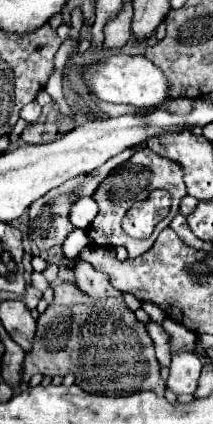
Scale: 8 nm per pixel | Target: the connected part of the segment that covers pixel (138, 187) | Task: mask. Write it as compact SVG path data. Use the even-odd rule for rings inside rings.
M139 149L133 153L133 157L129 161L125 161L123 165L119 165L117 169L113 169L109 173L109 177L105 177L99 187L95 189L93 193L93 199L97 201L99 205L99 213L95 215L93 223L89 225L87 229L87 237L89 237L89 245L93 247L119 247L123 245L127 251L129 251L129 257L139 257L143 255L145 251L149 251L149 247L155 243L159 231L163 227L167 227L171 223L171 219L179 213L179 205L181 205L181 199L187 195L187 189L185 189L185 183L183 183L183 173L181 173L181 167L179 165L173 165L173 161L165 161L163 157L157 157L151 149ZM155 189L167 189L173 197L173 209L171 213L155 227L153 235L147 237L147 239L133 239L129 235L123 233L121 229L121 219L125 217L125 213L129 211L129 203L135 203L135 201L145 201L149 199L151 191Z

